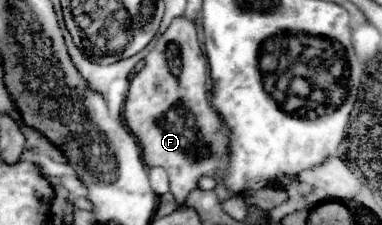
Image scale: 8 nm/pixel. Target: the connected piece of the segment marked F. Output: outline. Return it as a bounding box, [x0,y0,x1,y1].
[124,17,228,207]

